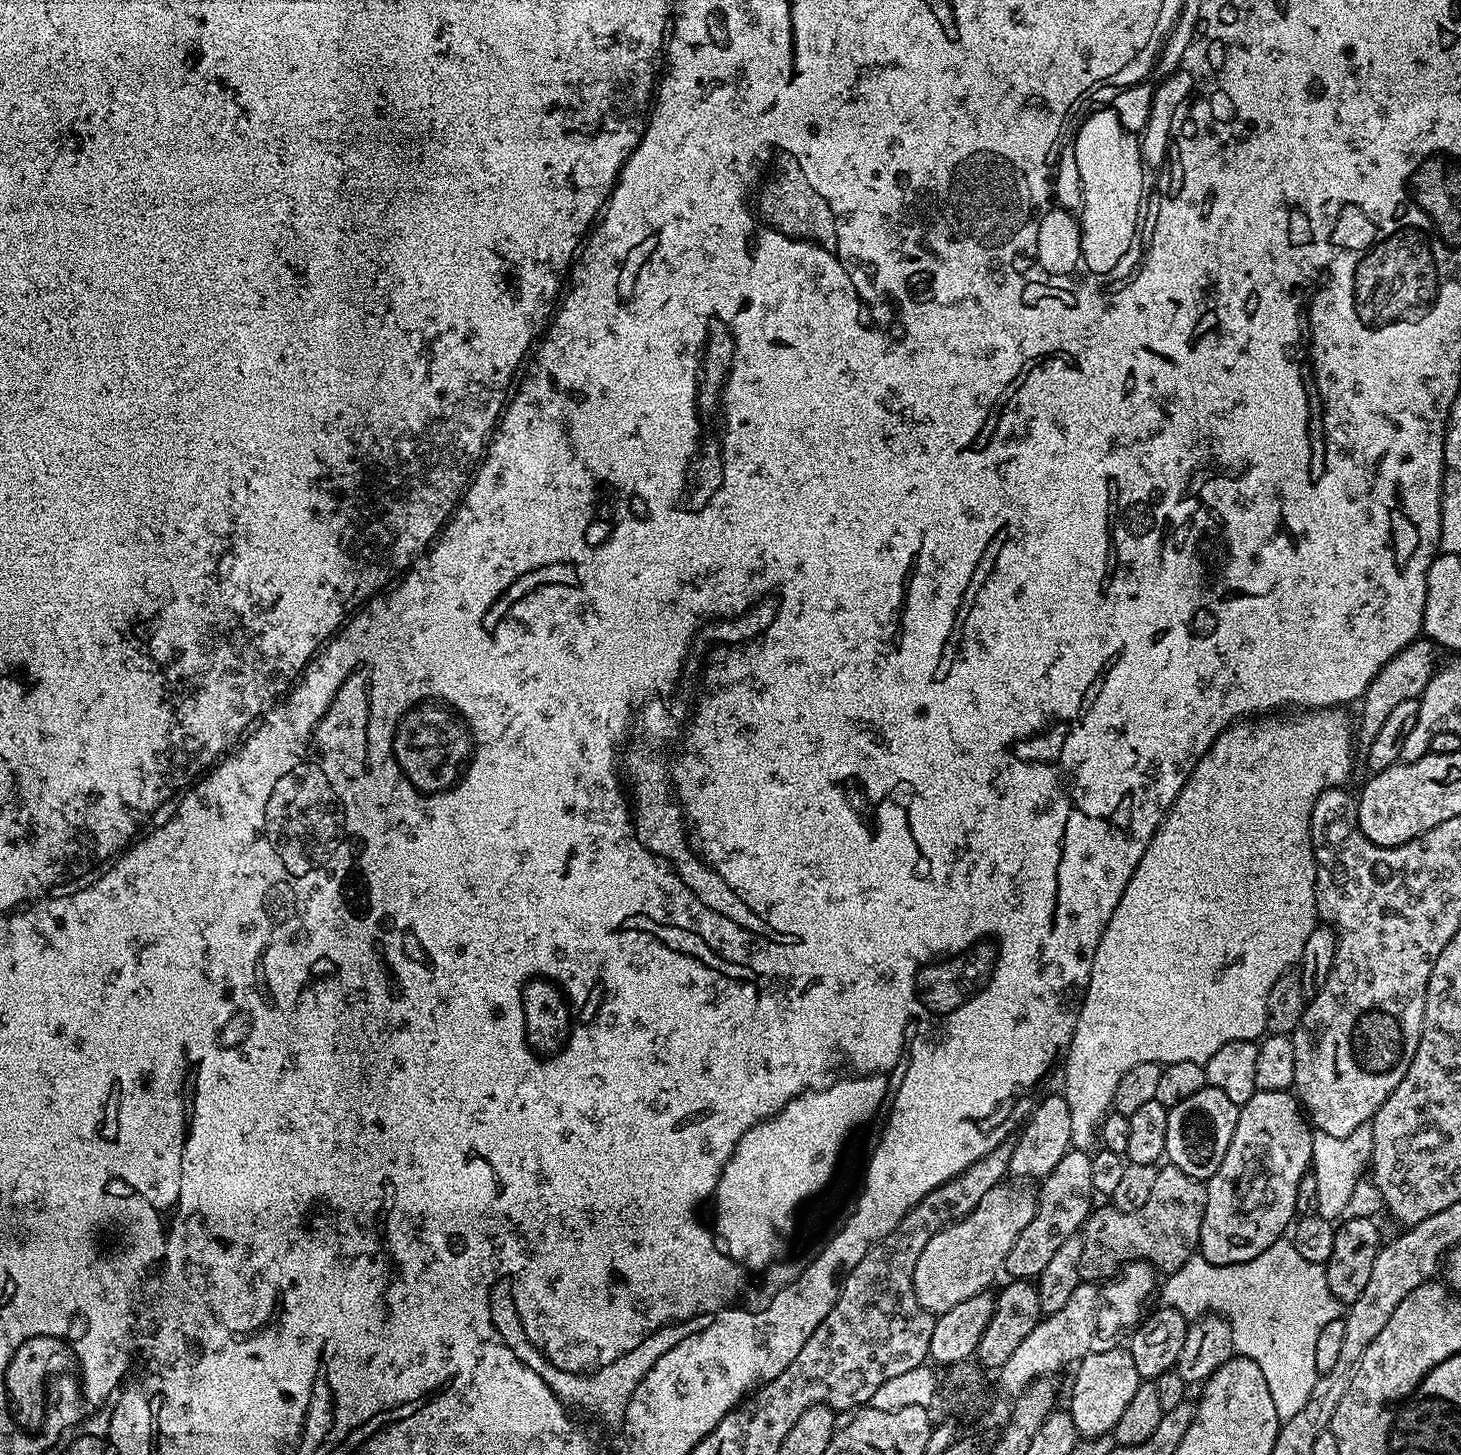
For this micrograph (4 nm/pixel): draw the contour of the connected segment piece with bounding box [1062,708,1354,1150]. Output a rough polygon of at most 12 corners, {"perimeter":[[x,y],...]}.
{"perimeter":[[1340,708],[1245,718],[1164,815],[1063,1057],[1126,1070],[1259,1041],[1318,925]]}

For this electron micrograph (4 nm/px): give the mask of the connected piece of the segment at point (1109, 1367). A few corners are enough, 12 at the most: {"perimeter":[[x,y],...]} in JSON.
{"perimeter":[[1115,1346],[1075,1365],[1072,1413],[1084,1438],[1109,1435],[1142,1383]]}

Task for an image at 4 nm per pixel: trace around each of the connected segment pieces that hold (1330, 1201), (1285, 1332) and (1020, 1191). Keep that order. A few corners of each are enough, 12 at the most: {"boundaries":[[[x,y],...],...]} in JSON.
{"boundaries":[[[1371,1123],[1346,1138],[1313,1131],[1316,1212],[1347,1213],[1369,1171]],[[1281,1238],[1256,1260],[1191,1256],[1159,1303],[1225,1317],[1281,1422],[1310,1398],[1314,1349],[1342,1312]],[[1002,1182],[926,1242],[914,1294],[939,1314],[991,1289],[1037,1193]]]}

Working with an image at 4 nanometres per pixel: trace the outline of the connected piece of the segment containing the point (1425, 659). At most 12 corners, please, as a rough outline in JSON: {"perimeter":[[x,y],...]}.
{"perimeter":[[1417,638],[1370,682],[1359,701],[1367,746],[1402,702],[1424,693],[1437,645]]}

